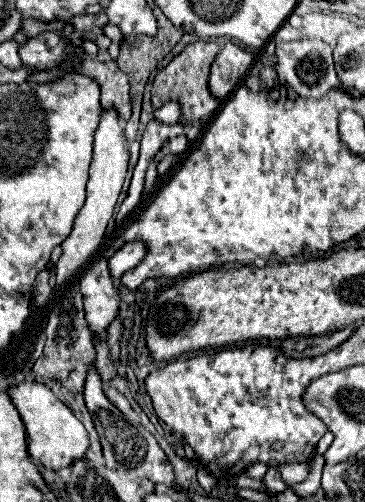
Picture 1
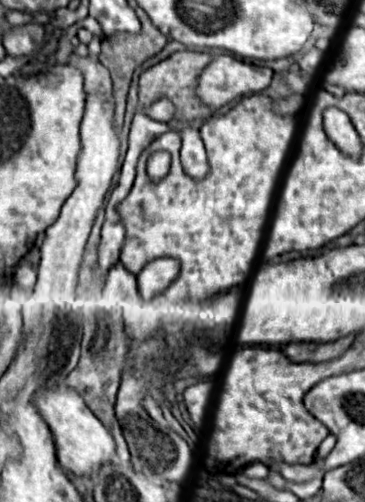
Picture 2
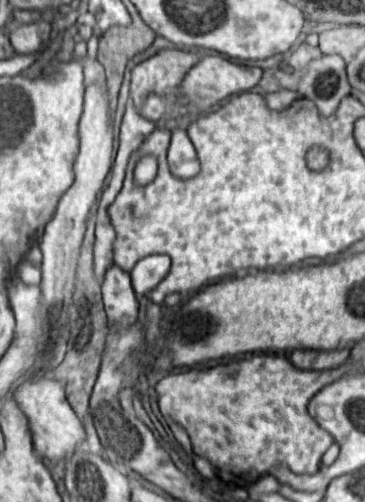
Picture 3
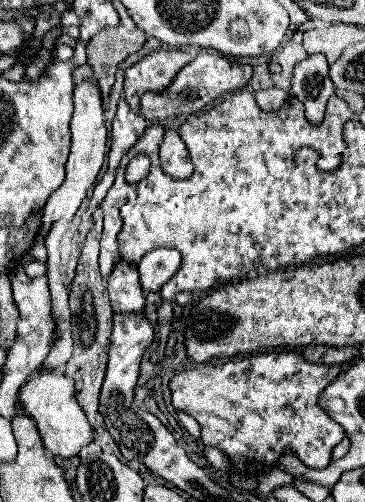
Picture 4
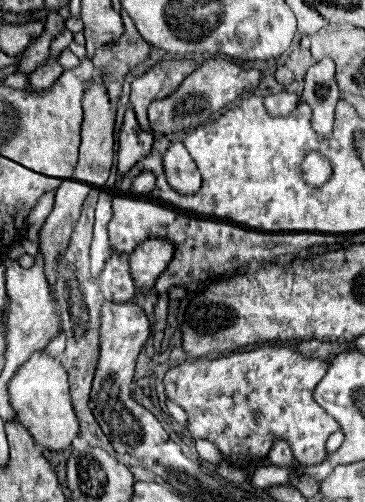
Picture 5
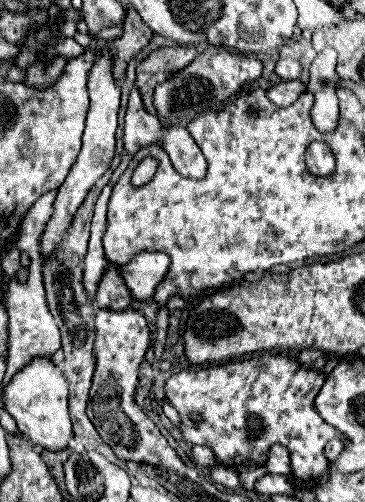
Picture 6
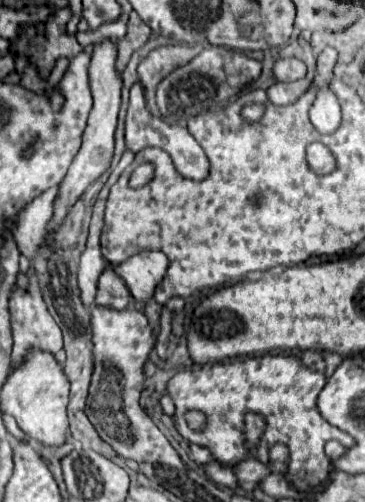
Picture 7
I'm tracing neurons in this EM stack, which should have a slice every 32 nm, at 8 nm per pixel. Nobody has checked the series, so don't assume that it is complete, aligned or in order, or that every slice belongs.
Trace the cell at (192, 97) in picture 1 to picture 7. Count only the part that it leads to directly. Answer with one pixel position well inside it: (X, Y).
(163, 61)

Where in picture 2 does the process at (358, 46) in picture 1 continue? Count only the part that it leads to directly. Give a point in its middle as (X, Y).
(357, 60)

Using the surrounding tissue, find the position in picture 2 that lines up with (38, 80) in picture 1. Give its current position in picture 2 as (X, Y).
(23, 72)

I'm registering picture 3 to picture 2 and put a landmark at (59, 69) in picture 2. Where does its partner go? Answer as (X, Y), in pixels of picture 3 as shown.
(63, 67)

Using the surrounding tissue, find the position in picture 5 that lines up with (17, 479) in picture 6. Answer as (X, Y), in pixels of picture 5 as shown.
(18, 475)

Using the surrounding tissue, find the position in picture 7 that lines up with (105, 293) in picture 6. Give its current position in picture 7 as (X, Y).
(105, 293)

